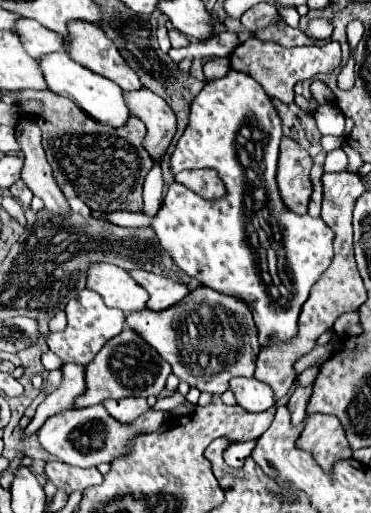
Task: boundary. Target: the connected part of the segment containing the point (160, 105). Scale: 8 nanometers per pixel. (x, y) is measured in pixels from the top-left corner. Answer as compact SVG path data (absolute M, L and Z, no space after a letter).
M150 89L126 93L126 103L130 111L146 125L148 133L142 141L144 149L156 163L160 163L176 133L176 115L168 103L162 97L150 93Z

